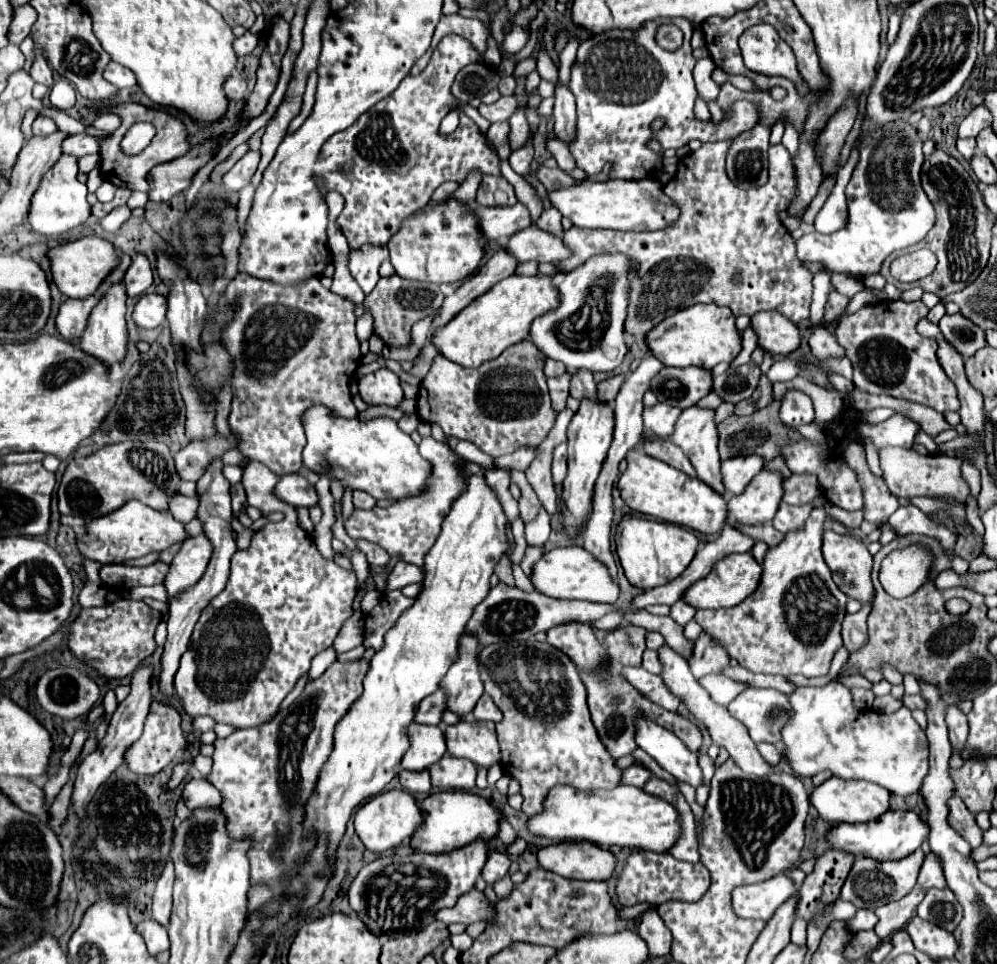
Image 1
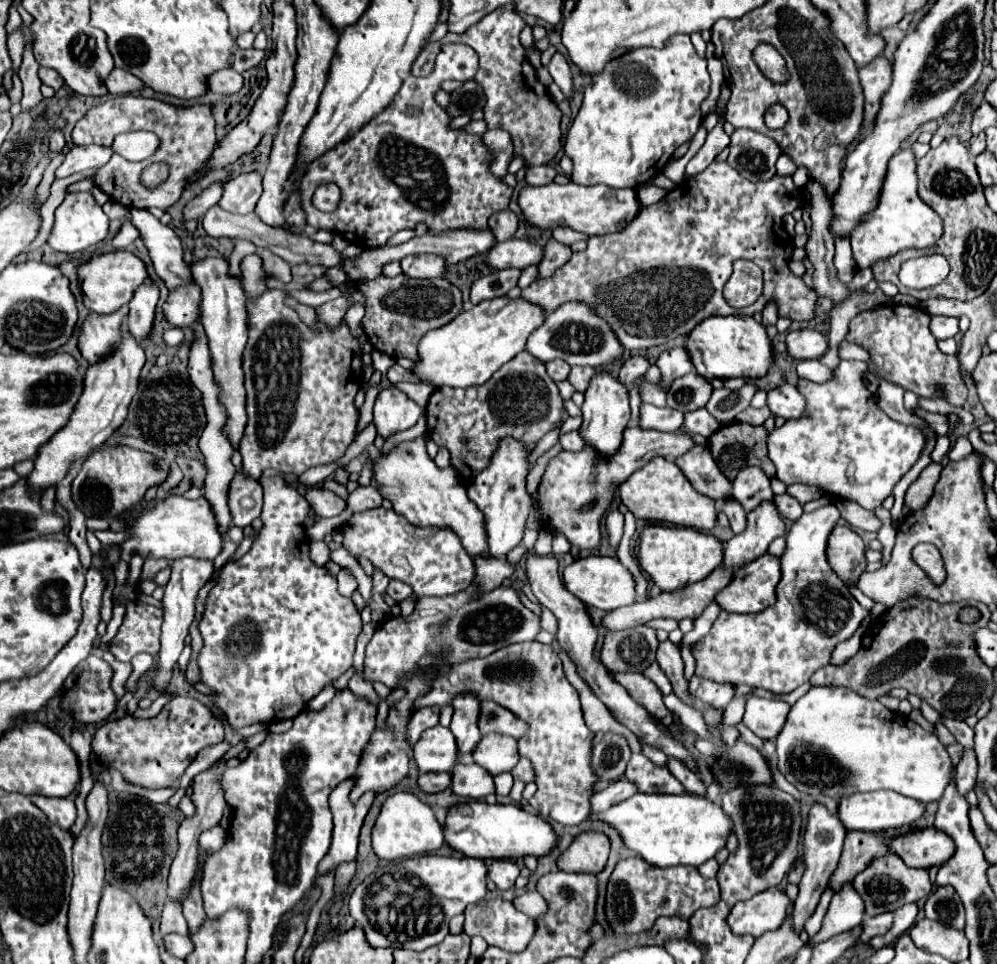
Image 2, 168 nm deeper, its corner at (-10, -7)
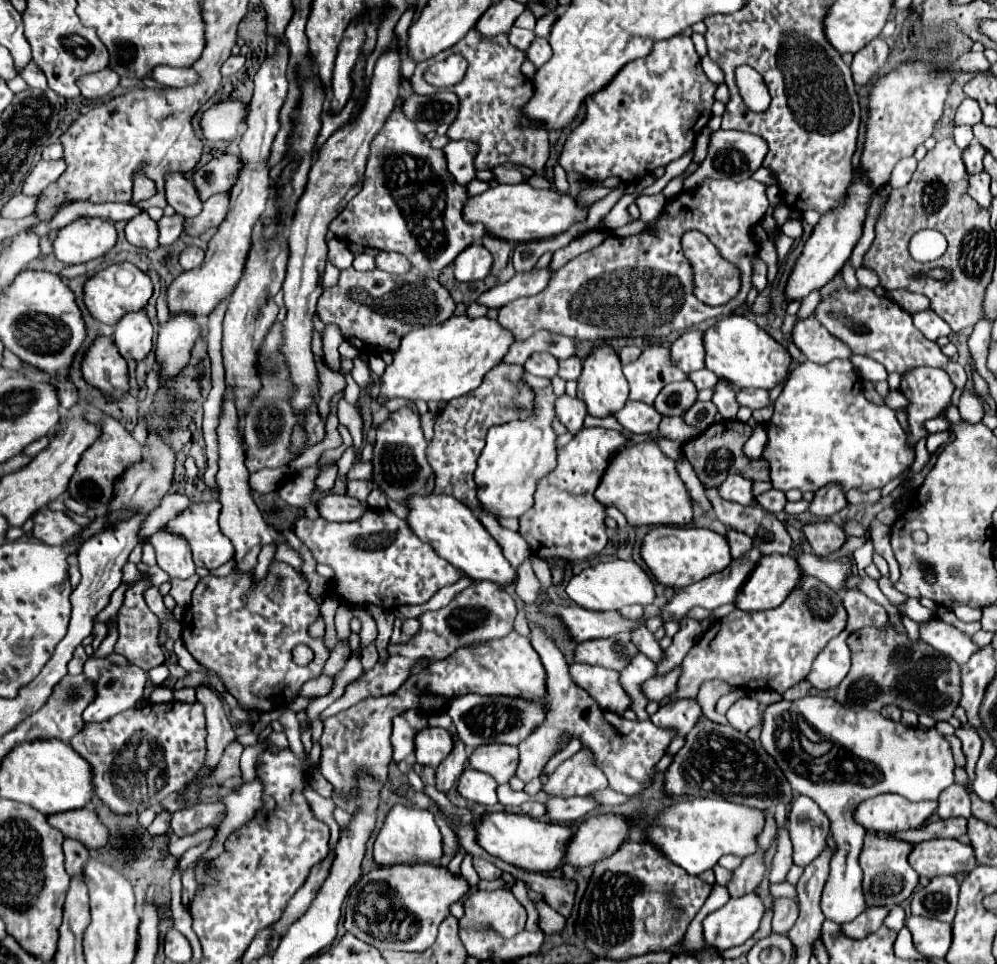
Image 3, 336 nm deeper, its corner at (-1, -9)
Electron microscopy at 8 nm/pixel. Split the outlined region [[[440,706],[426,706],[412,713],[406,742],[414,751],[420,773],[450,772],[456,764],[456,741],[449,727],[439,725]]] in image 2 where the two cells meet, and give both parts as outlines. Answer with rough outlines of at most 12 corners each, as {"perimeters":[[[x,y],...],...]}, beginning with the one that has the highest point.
{"perimeters":[[[440,706],[412,713],[406,742],[419,741],[424,730],[439,725]],[[449,727],[424,730],[412,751],[420,773],[452,773]]]}

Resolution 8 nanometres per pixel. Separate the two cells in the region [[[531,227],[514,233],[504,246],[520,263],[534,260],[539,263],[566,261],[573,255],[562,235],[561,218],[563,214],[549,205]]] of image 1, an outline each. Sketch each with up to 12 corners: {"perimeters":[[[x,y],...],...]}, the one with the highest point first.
{"perimeters":[[[553,204],[542,212],[535,226],[562,236],[563,214]],[[535,224],[504,246],[520,263],[566,261],[573,250],[562,236]]]}

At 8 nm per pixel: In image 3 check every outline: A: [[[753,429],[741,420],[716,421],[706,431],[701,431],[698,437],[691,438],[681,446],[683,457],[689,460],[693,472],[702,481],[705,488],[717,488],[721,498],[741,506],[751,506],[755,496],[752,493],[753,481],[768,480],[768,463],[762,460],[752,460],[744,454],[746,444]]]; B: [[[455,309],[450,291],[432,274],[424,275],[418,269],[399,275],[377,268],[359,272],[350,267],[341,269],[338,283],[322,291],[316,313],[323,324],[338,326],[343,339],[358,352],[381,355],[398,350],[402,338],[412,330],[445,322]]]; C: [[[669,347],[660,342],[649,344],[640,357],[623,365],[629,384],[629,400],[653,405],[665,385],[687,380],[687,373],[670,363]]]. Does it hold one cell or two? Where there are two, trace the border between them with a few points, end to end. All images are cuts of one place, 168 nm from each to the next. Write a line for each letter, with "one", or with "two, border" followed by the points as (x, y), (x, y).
A: two, border (752, 481), (748, 477), (736, 472), (729, 475), (718, 488)
B: one
C: one

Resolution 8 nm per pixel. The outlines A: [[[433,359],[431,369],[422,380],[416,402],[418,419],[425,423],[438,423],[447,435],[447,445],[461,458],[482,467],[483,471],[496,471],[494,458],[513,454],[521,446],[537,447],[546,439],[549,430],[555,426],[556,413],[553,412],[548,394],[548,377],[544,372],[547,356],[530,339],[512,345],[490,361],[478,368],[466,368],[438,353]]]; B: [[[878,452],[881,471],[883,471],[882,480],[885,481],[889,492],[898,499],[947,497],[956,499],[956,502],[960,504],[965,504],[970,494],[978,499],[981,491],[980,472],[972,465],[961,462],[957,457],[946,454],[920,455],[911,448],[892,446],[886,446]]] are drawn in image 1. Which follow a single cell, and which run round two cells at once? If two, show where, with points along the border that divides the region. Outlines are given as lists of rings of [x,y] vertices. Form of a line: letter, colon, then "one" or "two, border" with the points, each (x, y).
A: two, border (447, 435), (470, 440), (493, 458)
B: two, border (961, 462), (959, 470), (968, 485), (970, 493)

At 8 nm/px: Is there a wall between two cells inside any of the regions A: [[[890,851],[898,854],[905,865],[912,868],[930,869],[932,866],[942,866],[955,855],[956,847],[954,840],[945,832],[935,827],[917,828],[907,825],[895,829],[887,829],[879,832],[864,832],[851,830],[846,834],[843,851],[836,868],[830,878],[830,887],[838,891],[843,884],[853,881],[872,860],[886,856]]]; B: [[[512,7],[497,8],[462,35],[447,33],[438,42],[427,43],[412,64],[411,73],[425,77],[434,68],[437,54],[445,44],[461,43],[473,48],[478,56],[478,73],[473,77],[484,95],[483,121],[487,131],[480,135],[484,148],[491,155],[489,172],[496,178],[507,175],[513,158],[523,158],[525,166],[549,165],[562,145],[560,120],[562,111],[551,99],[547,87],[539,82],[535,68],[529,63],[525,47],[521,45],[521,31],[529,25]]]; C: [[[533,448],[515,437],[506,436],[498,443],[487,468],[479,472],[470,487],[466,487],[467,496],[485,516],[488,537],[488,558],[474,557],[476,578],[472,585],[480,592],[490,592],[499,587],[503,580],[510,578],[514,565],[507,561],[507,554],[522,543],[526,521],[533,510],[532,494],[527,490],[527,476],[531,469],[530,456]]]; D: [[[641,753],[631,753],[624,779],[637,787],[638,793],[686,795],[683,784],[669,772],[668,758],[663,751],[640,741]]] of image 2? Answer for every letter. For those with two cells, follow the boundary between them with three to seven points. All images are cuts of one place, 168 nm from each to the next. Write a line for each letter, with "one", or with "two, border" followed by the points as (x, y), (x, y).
A: two, border (917, 829), (896, 838), (890, 845), (890, 850)
B: two, border (487, 131), (494, 128), (501, 128), (505, 131), (510, 138), (511, 154), (513, 157)
C: one
D: two, border (641, 753), (654, 763), (666, 767)

